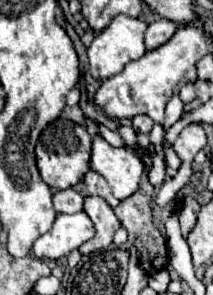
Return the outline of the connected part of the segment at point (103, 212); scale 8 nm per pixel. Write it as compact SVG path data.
M89 196L85 198L85 208L87 216L91 218L91 222L95 224L95 236L91 240L85 242L79 247L79 252L82 255L89 255L95 250L105 250L111 242L113 242L113 234L119 230L119 220L113 214L111 206L97 196Z

